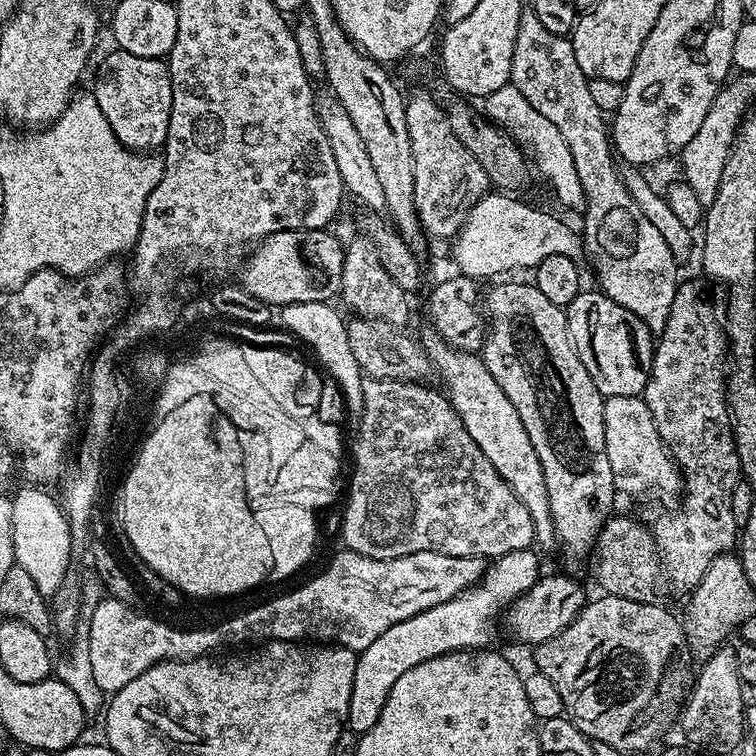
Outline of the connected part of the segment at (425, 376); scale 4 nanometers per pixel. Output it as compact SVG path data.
M352 318L347 321L348 341L365 377L374 380L405 380L411 384L431 381L434 369L423 343L390 322Z

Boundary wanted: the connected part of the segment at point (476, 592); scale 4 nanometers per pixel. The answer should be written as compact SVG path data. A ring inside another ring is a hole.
M532 548L510 550L510 554L497 556L485 567L483 578L474 587L450 598L450 602L430 606L430 610L414 614L414 618L406 618L406 622L390 626L386 634L378 634L378 639L357 655L347 727L357 734L370 730L370 726L378 722L378 714L382 714L382 706L386 706L386 698L390 698L394 682L398 682L406 670L414 670L414 666L442 654L487 649L491 645L488 643L496 636L496 619L499 616L501 619L506 609L540 579L539 558Z

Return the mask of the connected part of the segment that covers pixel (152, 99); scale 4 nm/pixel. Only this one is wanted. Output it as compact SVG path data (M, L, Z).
M112 50L100 64L94 95L106 122L110 122L110 130L114 130L124 148L141 154L163 149L172 105L172 83L163 59L138 58L138 54Z

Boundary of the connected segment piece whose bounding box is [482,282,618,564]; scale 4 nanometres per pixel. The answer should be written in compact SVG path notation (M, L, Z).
M504 282L493 283L496 285L489 292L486 292L482 300L482 308L486 313L482 359L486 370L490 370L490 374L494 374L494 382L498 382L498 386L502 386L502 391L506 393L506 398L510 398L510 402L514 402L514 410L518 410L518 418L522 418L522 426L526 426L526 434L530 434L530 442L534 445L535 452L538 453L538 462L542 462L542 470L546 478L546 494L550 494L550 518L554 522L558 552L561 552L572 564L580 564L583 560L585 563L592 555L592 547L596 544L602 526L608 521L608 517L613 515L612 503L618 499L618 493L614 486L614 474L610 470L610 458L606 458L606 430L604 429L604 402L606 398L598 390L598 386L594 386L594 378L590 378L586 366L582 366L582 358L578 358L578 350L574 346L572 335L568 329L567 311L561 305L550 302L550 298L544 297L542 290L538 290L535 283L500 283Z

